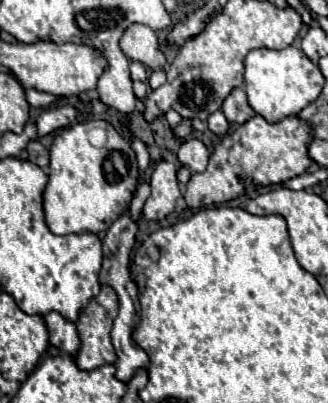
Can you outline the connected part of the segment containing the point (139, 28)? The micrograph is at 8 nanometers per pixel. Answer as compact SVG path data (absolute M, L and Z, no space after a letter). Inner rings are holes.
M132 24L128 30L124 30L120 38L122 52L136 62L142 62L150 68L158 68L166 62L164 54L160 52L160 42L156 38L156 32L144 24Z

